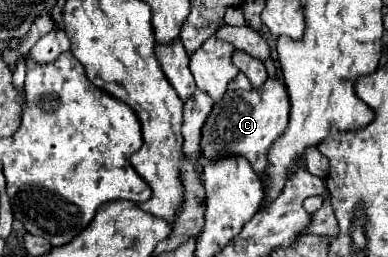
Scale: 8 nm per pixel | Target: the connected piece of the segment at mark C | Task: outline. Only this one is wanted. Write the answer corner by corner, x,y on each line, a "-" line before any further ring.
267,77
265,85
251,89
251,91
229,91
221,103
213,107
209,113
205,127
203,127
203,157
217,159
217,157
231,157
243,155
255,173
263,173
267,167
267,153
269,147
277,141
279,135
285,133
289,125
289,95
285,91
283,81
275,77

